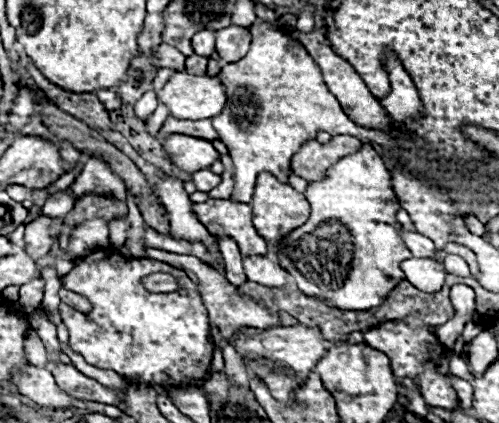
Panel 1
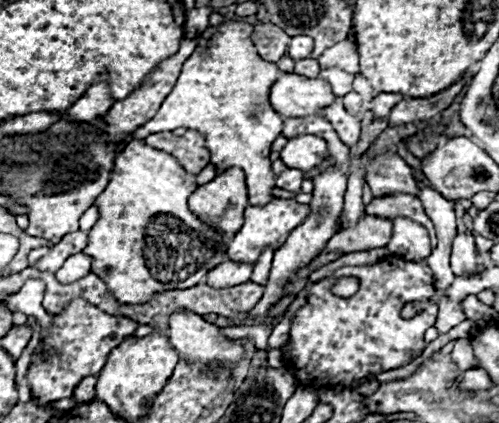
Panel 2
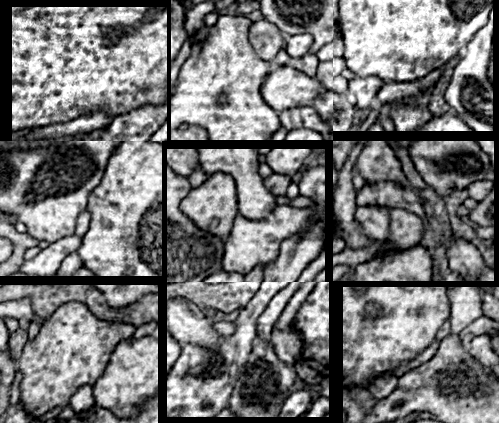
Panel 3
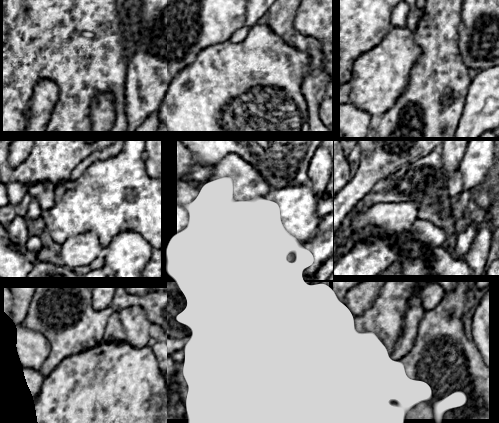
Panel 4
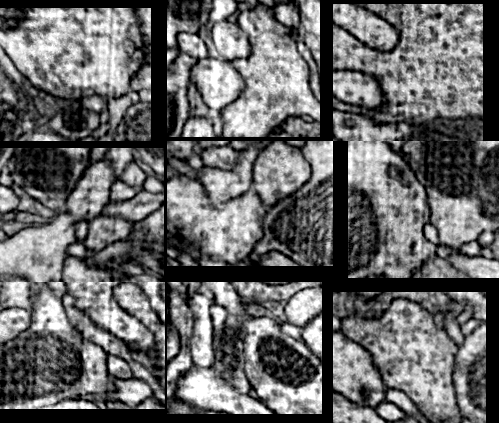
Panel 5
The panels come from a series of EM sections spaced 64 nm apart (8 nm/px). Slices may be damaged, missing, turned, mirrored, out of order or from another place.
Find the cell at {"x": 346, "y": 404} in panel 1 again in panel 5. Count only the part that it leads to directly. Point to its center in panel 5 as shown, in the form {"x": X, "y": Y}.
{"x": 343, "y": 365}

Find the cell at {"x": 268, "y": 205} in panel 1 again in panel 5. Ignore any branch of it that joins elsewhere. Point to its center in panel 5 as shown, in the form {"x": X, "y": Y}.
{"x": 280, "y": 169}

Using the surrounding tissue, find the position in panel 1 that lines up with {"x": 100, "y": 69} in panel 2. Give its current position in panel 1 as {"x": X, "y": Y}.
{"x": 403, "y": 74}

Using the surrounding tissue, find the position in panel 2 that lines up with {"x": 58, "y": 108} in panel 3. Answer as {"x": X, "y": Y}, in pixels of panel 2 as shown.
{"x": 51, "y": 95}

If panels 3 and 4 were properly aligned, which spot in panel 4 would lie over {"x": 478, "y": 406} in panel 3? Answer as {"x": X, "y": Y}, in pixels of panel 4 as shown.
{"x": 469, "y": 383}

